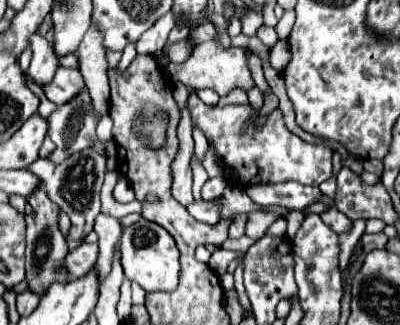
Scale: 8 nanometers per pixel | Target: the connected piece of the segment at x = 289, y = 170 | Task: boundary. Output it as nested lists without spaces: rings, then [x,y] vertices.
[[[190,91],[186,107],[192,115],[192,127],[200,129],[210,145],[214,147],[218,159],[222,159],[224,171],[228,171],[228,183],[238,189],[260,183],[284,183],[296,181],[302,185],[318,187],[322,181],[334,175],[332,169],[332,149],[318,143],[306,143],[294,135],[284,125],[284,115],[280,109],[274,109],[264,125],[258,125],[260,111],[252,105],[206,105],[196,91]]]

